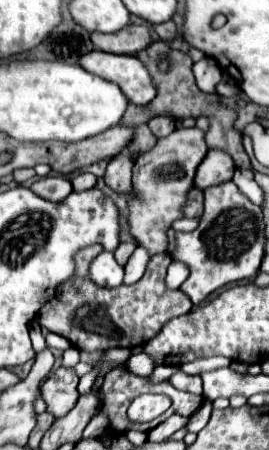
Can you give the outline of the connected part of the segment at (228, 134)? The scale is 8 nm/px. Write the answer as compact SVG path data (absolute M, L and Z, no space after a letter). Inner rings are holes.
M154 40L148 48L140 50L138 54L134 54L144 66L146 70L150 72L150 78L152 78L152 84L156 86L156 98L146 106L148 110L156 112L158 116L168 116L172 120L184 120L184 118L200 118L200 116L206 116L210 120L210 126L208 126L208 132L206 132L206 144L210 148L220 148L220 150L226 150L238 168L244 168L244 170L252 170L250 166L250 160L248 160L248 154L244 152L242 148L242 134L234 128L234 120L236 120L236 110L224 106L218 98L218 94L204 94L198 86L196 86L196 80L194 80L194 74L192 74L192 60L178 52L178 50L172 50L164 40ZM158 56L170 56L172 60L172 66L170 66L170 72L160 72L156 68L156 58Z

